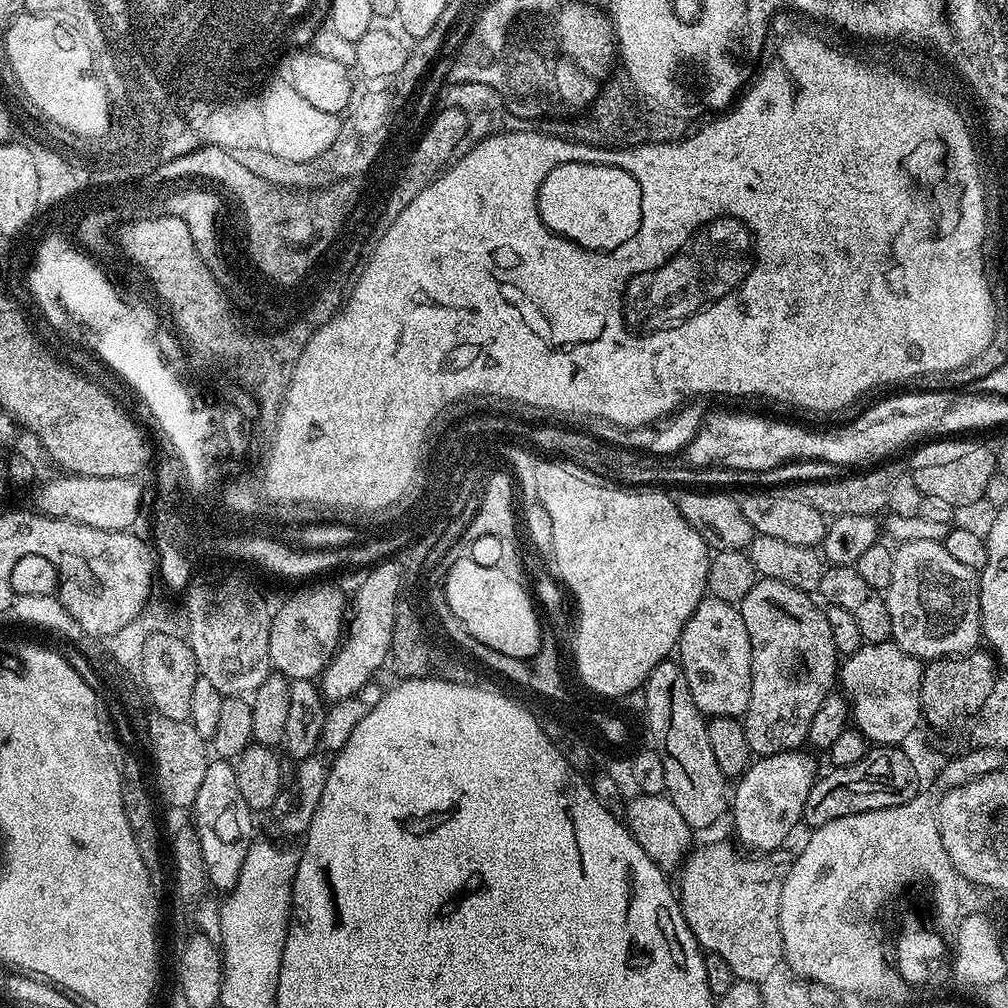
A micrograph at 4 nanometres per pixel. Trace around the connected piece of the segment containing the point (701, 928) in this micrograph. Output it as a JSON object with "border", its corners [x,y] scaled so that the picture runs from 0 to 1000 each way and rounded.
{"border":[[[722,837],[692,841],[684,844],[673,862],[675,902],[688,931],[699,945],[707,944],[720,953],[731,972],[760,970],[778,952],[774,888],[779,862],[766,847],[734,849],[735,842]]]}

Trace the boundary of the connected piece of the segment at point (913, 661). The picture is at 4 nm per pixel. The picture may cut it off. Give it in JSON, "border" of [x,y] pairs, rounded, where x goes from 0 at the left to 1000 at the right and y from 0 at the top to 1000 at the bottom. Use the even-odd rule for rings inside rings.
{"border":[[[859,637],[847,649],[836,652],[831,663],[832,682],[843,695],[844,717],[869,740],[896,739],[899,728],[915,718],[913,689],[916,672],[917,659],[887,637]]]}

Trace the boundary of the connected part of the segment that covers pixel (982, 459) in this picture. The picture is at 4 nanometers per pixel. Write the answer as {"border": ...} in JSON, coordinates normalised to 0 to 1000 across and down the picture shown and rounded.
{"border":[[[937,435],[908,445],[910,448],[905,452],[903,465],[915,492],[936,494],[947,505],[976,494],[978,478],[989,471],[988,453],[983,443],[980,445],[976,440],[963,440],[956,436],[960,435]]]}

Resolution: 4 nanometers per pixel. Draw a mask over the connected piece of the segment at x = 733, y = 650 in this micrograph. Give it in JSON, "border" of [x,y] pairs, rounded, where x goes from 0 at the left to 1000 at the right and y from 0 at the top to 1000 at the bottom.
{"border":[[[699,590],[675,630],[673,658],[679,665],[685,688],[699,711],[737,711],[744,696],[746,642],[731,600]]]}

